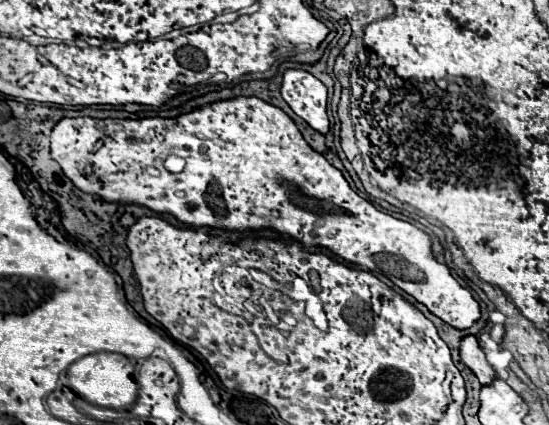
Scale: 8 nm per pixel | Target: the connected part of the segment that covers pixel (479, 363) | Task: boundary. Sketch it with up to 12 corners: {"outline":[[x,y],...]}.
{"outline":[[477,338],[459,342],[461,362],[479,378],[493,380],[497,372],[485,360]]}

